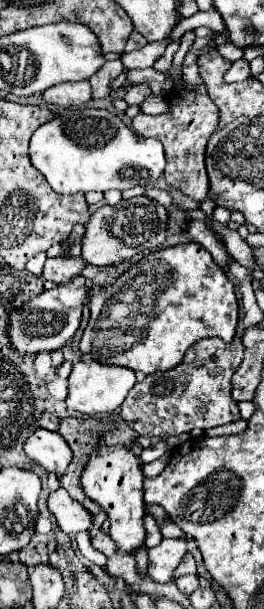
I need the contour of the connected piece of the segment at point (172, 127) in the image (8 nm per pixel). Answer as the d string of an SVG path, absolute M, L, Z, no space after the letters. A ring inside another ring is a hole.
M198 37L192 45L192 49L184 57L182 65L182 81L176 85L176 89L168 95L170 99L170 109L164 115L136 115L132 119L132 127L138 135L142 137L156 137L164 145L166 153L166 169L164 169L164 179L168 185L174 185L180 189L184 195L192 197L196 203L202 203L208 197L208 177L206 177L206 167L204 167L204 149L208 143L208 137L214 133L218 125L218 109L210 101L204 81L198 75L198 53L204 47L204 41Z

